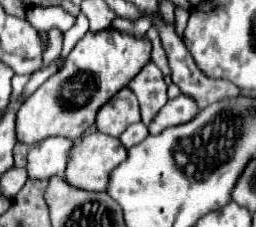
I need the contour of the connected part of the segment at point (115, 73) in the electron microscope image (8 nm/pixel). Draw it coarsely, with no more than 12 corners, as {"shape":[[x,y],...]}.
{"shape":[[86,32],[18,110],[16,140],[80,140],[150,58]]}

